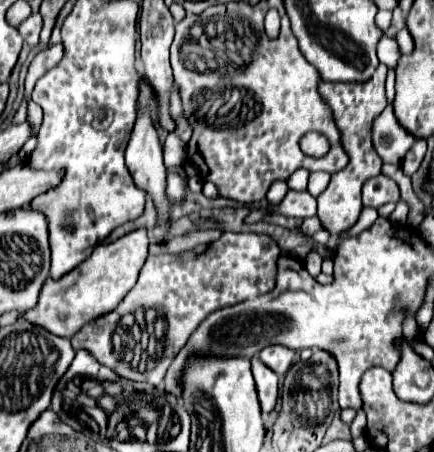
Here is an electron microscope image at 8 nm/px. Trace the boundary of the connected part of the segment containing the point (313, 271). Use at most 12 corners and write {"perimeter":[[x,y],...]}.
{"perimeter":[[311,251],[305,268],[315,278],[321,274],[322,257]]}

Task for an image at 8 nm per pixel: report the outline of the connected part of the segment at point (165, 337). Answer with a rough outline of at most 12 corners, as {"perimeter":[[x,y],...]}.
{"perimeter":[[271,236],[149,255],[71,344],[157,386],[201,320],[275,288]]}

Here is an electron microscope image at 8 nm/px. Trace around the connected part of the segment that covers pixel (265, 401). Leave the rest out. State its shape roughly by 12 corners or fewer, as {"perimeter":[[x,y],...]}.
{"perimeter":[[257,356],[251,370],[261,412],[271,414],[279,400],[279,378]]}

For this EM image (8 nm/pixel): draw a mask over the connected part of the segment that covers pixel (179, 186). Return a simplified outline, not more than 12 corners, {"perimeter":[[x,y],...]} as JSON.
{"perimeter":[[173,172],[167,174],[167,196],[183,200],[183,180]]}

